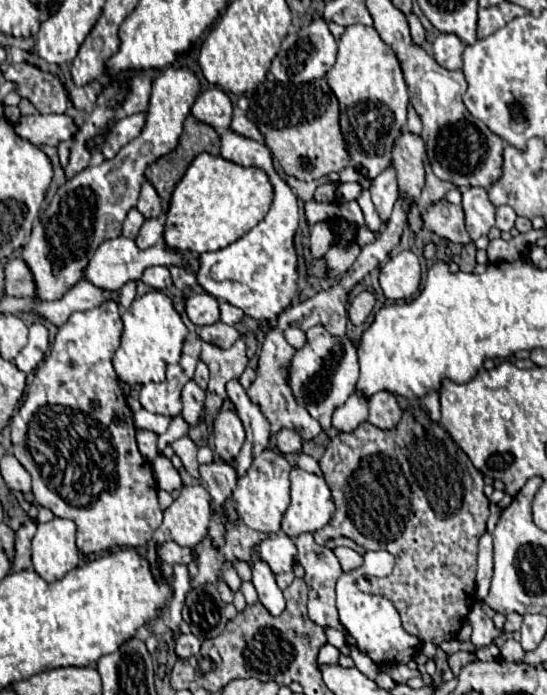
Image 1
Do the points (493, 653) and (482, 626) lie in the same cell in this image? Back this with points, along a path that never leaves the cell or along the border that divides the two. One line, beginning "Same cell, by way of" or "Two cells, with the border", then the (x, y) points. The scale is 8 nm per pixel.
Two cells, with the border (476, 649), (486, 647), (487, 645), (491, 645), (491, 643), (494, 643)

